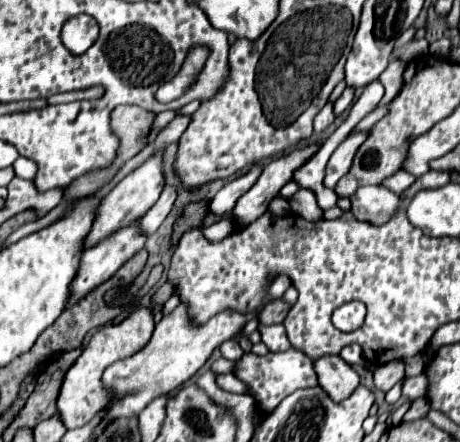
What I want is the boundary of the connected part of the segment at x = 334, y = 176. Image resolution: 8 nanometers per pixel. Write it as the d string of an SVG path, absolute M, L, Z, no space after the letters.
M368 130L364 132L354 132L352 136L348 136L336 150L334 154L330 156L328 160L328 166L326 166L326 178L324 178L324 184L328 188L334 188L336 182L350 170L352 166L352 158L354 154L358 152L358 148L362 146L362 142L368 138Z

